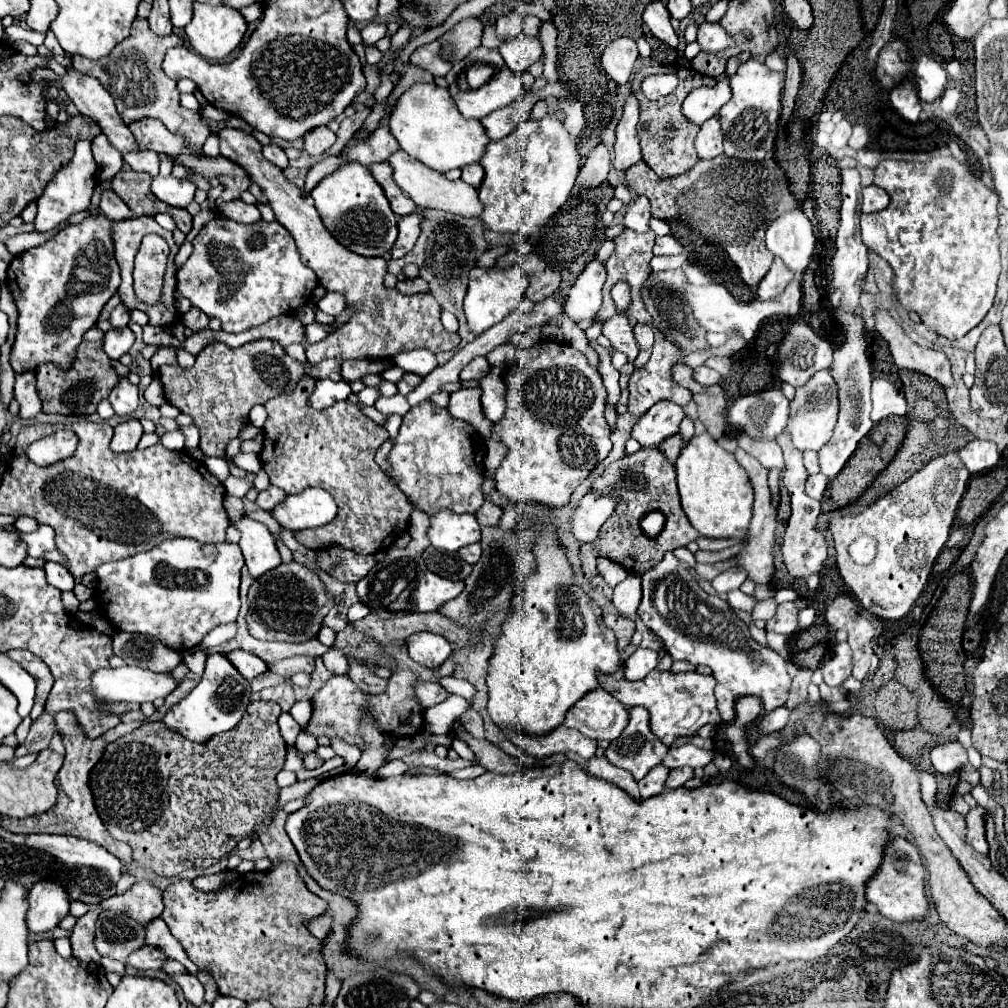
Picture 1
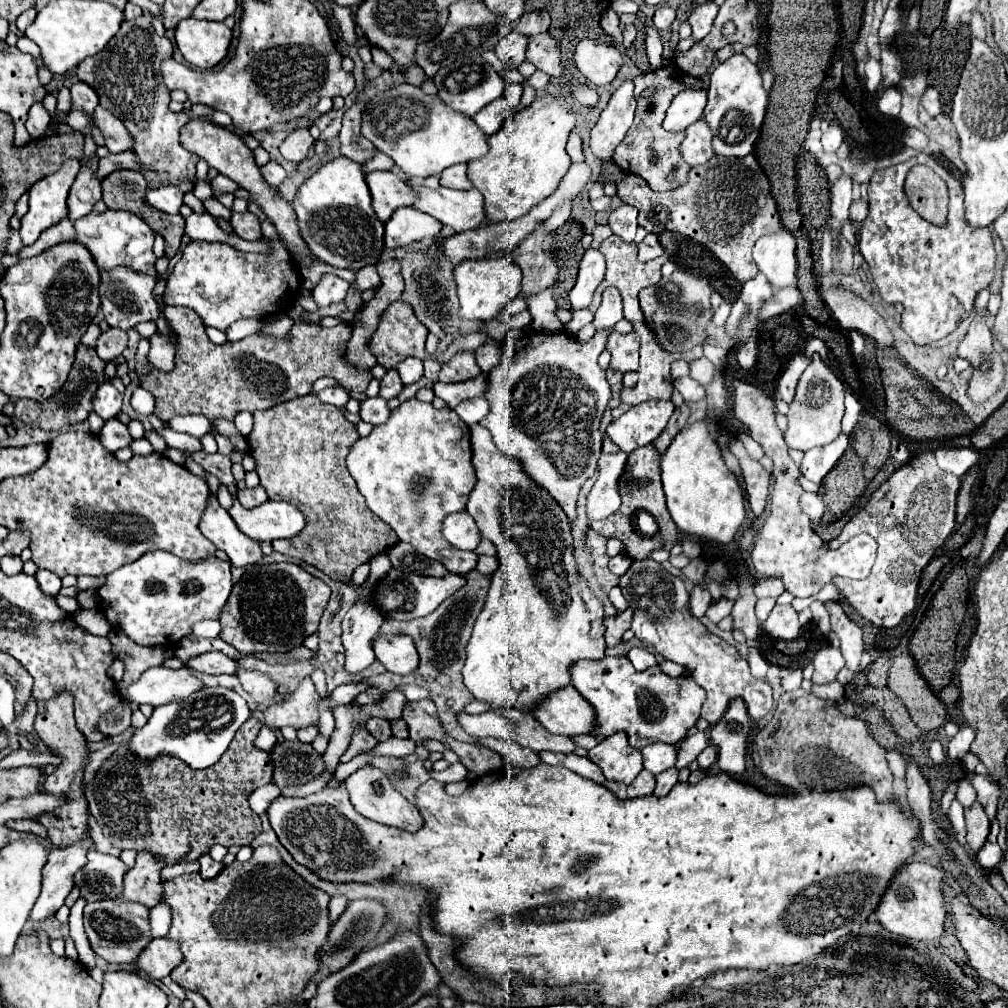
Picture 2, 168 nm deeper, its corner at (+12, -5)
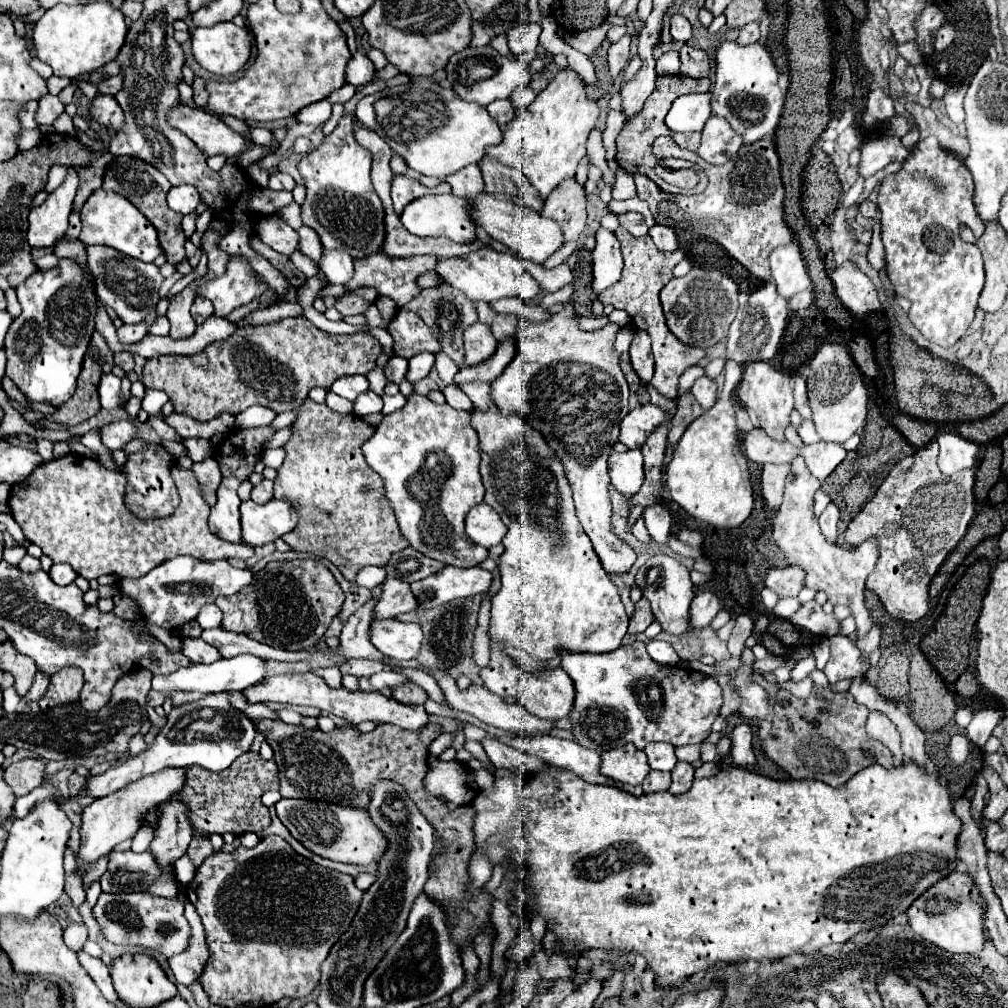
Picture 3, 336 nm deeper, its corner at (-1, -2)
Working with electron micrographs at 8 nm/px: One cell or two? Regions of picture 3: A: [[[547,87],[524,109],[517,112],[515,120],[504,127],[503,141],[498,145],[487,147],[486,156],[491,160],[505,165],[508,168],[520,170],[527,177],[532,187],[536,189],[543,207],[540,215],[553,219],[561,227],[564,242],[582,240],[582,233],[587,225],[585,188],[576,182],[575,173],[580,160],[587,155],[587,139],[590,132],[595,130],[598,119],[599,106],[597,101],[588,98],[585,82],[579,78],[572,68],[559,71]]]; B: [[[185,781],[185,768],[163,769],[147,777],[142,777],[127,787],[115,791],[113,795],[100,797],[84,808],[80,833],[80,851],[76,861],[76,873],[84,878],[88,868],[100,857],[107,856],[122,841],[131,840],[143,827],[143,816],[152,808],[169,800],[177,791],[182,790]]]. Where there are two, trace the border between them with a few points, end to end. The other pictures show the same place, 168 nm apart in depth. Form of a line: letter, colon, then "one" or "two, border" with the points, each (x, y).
A: two, border (574, 178), (569, 177), (560, 182), (543, 202)
B: one

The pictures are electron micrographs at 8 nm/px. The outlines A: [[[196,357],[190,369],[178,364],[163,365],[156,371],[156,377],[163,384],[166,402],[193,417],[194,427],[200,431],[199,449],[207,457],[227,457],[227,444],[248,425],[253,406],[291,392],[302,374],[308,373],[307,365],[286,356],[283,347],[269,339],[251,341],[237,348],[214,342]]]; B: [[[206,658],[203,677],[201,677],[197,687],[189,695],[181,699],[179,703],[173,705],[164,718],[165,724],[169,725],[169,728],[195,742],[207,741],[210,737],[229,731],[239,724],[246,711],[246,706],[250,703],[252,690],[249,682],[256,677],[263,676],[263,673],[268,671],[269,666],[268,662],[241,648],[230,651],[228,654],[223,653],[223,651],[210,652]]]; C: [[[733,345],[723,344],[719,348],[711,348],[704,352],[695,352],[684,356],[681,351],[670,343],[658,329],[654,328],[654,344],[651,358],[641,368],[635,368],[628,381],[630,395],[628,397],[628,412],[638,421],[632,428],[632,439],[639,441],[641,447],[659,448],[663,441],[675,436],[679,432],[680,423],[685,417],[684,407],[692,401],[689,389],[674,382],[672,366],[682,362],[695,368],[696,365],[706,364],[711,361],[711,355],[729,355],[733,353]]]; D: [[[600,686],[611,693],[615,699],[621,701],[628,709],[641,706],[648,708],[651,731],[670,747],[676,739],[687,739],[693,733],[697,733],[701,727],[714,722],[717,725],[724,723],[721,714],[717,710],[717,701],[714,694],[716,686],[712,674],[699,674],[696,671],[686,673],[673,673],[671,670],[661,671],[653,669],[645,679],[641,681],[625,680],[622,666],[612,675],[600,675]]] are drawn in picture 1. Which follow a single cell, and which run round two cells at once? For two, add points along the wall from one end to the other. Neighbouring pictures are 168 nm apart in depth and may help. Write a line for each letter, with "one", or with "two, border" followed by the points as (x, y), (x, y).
A: one
B: two, border (228, 654), (226, 656), (249, 681)
C: two, border (682, 408), (676, 402), (663, 399), (655, 402), (638, 418)
D: one

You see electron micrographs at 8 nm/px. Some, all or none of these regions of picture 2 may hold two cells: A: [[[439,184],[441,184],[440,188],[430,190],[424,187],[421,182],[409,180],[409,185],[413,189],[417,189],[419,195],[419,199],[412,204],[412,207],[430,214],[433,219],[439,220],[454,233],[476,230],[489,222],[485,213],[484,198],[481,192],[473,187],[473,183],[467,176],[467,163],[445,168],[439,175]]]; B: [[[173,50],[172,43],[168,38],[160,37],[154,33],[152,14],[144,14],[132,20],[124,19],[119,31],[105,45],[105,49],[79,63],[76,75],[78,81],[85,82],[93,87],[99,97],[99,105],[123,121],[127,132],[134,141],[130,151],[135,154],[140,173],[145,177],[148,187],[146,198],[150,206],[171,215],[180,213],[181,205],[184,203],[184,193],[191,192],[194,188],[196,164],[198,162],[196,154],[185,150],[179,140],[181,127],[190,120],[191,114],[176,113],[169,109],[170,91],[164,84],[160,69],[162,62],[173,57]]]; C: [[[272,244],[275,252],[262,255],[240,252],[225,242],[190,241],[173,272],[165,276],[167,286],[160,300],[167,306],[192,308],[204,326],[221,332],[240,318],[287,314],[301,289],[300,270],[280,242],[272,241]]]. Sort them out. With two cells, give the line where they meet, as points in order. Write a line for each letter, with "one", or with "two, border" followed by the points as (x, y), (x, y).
A: two, border (441, 187), (457, 189), (473, 187)
B: two, border (148, 189), (171, 184), (183, 193)
C: one

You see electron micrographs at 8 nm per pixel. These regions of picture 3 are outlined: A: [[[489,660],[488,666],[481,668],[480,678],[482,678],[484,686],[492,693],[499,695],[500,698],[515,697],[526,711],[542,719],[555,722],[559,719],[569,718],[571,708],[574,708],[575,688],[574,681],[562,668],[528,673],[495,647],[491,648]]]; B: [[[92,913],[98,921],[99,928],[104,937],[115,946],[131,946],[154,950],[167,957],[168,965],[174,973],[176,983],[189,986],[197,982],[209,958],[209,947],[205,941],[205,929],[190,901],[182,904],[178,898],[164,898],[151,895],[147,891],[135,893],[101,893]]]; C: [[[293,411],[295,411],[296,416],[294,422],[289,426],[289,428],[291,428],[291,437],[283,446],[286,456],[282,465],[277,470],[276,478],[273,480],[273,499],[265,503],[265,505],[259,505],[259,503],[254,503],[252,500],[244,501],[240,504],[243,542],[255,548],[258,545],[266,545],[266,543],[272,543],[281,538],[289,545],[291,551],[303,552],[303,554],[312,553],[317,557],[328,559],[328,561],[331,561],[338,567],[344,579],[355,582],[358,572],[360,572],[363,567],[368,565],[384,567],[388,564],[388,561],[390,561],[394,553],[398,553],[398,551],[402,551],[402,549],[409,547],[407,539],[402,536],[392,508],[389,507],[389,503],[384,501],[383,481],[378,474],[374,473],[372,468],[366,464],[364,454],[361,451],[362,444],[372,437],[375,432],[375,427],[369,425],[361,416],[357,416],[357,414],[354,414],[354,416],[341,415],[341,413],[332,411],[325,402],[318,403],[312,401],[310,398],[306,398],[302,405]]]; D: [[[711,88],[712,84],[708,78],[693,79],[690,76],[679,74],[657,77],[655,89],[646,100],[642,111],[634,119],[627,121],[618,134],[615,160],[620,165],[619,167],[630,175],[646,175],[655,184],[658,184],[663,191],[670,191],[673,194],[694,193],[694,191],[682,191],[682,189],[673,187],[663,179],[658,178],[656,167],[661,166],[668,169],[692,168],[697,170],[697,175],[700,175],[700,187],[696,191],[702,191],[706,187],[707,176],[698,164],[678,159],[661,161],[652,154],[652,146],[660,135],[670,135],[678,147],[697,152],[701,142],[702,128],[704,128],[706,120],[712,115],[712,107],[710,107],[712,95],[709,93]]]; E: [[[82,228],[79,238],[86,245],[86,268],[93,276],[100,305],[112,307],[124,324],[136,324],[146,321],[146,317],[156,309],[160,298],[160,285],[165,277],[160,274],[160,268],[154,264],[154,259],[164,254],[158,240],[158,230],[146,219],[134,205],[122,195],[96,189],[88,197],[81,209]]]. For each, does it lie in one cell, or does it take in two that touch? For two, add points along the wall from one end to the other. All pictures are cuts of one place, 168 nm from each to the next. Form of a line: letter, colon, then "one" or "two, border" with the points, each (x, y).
A: one
B: two, border (185, 904), (182, 914), (190, 927), (188, 943), (183, 950), (167, 958)
C: two, border (273, 498), (287, 500), (298, 513), (297, 523), (294, 528), (280, 537)
D: two, border (708, 92), (680, 95), (664, 118), (671, 130), (700, 132)
E: two, border (86, 246), (90, 244), (110, 246), (128, 256), (153, 263)

